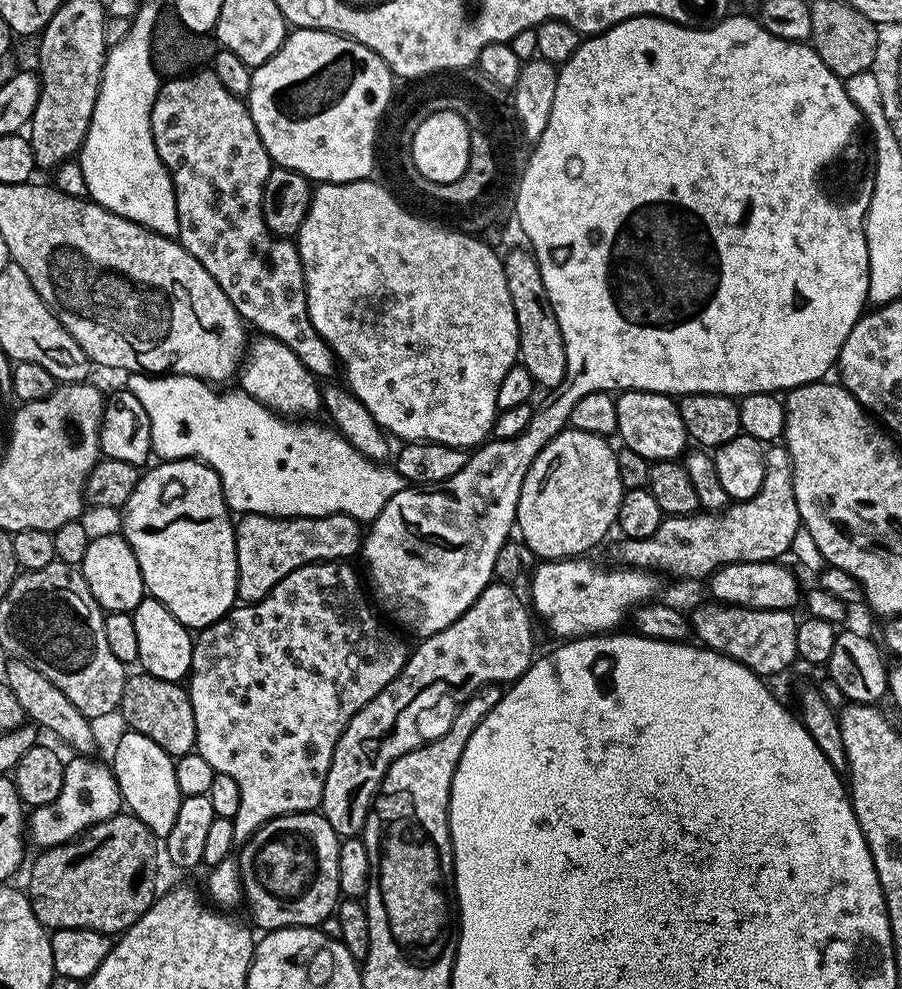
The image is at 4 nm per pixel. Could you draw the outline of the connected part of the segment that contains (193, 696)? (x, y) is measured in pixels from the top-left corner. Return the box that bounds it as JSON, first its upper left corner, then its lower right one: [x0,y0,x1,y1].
[186,560,410,842]

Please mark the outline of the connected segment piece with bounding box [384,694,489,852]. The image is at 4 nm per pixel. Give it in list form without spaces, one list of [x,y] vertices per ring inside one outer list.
[[[477,694],[463,701],[464,709],[453,718],[448,732],[442,733],[437,740],[432,740],[429,744],[428,741],[421,743],[419,748],[410,750],[410,754],[402,754],[402,758],[395,760],[384,775],[392,792],[400,792],[400,788],[408,788],[408,792],[412,792],[412,800],[416,800],[416,812],[420,812],[420,820],[424,820],[424,824],[432,824],[432,836],[436,836],[436,844],[444,844],[444,852],[452,852],[452,839],[448,829],[452,779],[472,731],[488,714],[489,705],[484,704],[482,697],[483,695]]]

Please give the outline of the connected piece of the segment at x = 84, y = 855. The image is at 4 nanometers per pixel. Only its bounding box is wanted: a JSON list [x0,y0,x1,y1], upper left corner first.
[26,814,158,934]

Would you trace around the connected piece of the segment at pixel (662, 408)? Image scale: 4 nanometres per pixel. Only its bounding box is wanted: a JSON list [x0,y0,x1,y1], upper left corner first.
[616,390,690,462]

